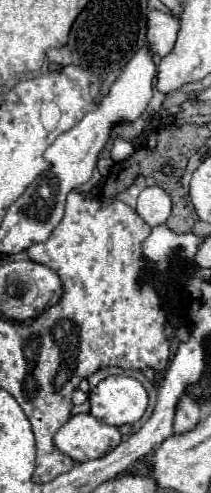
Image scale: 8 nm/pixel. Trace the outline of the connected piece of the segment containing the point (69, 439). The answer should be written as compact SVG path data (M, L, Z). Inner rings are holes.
M90 413L72 415L54 435L54 445L74 461L90 461L120 445L118 427L94 419Z

